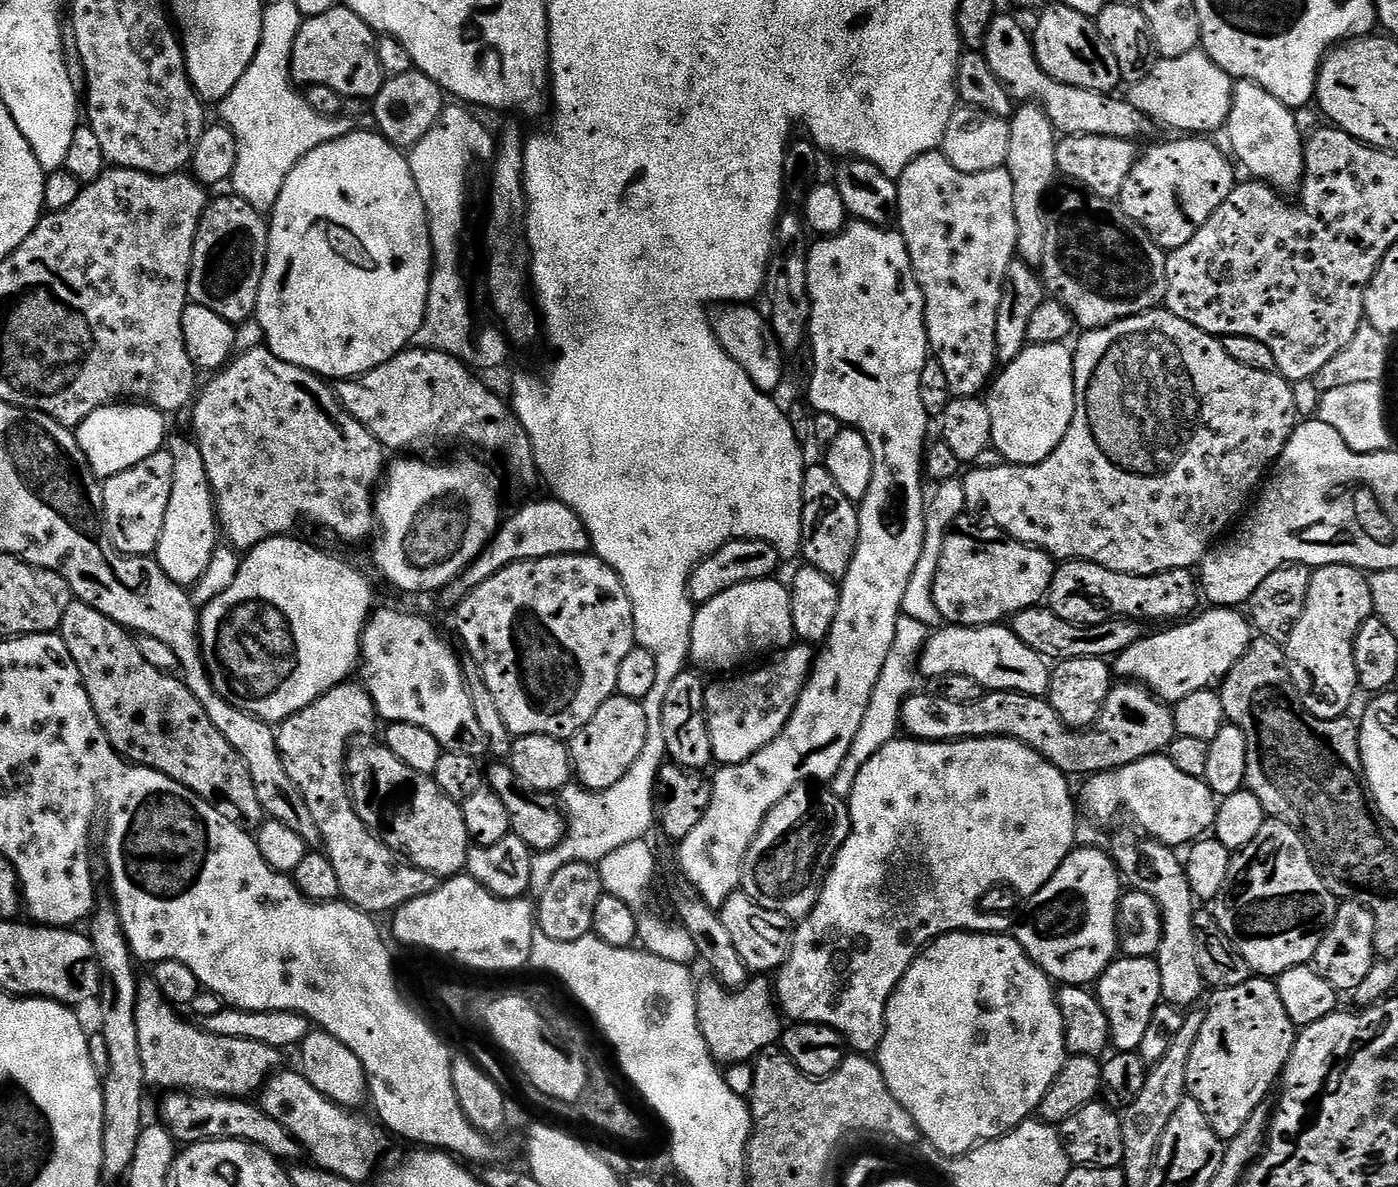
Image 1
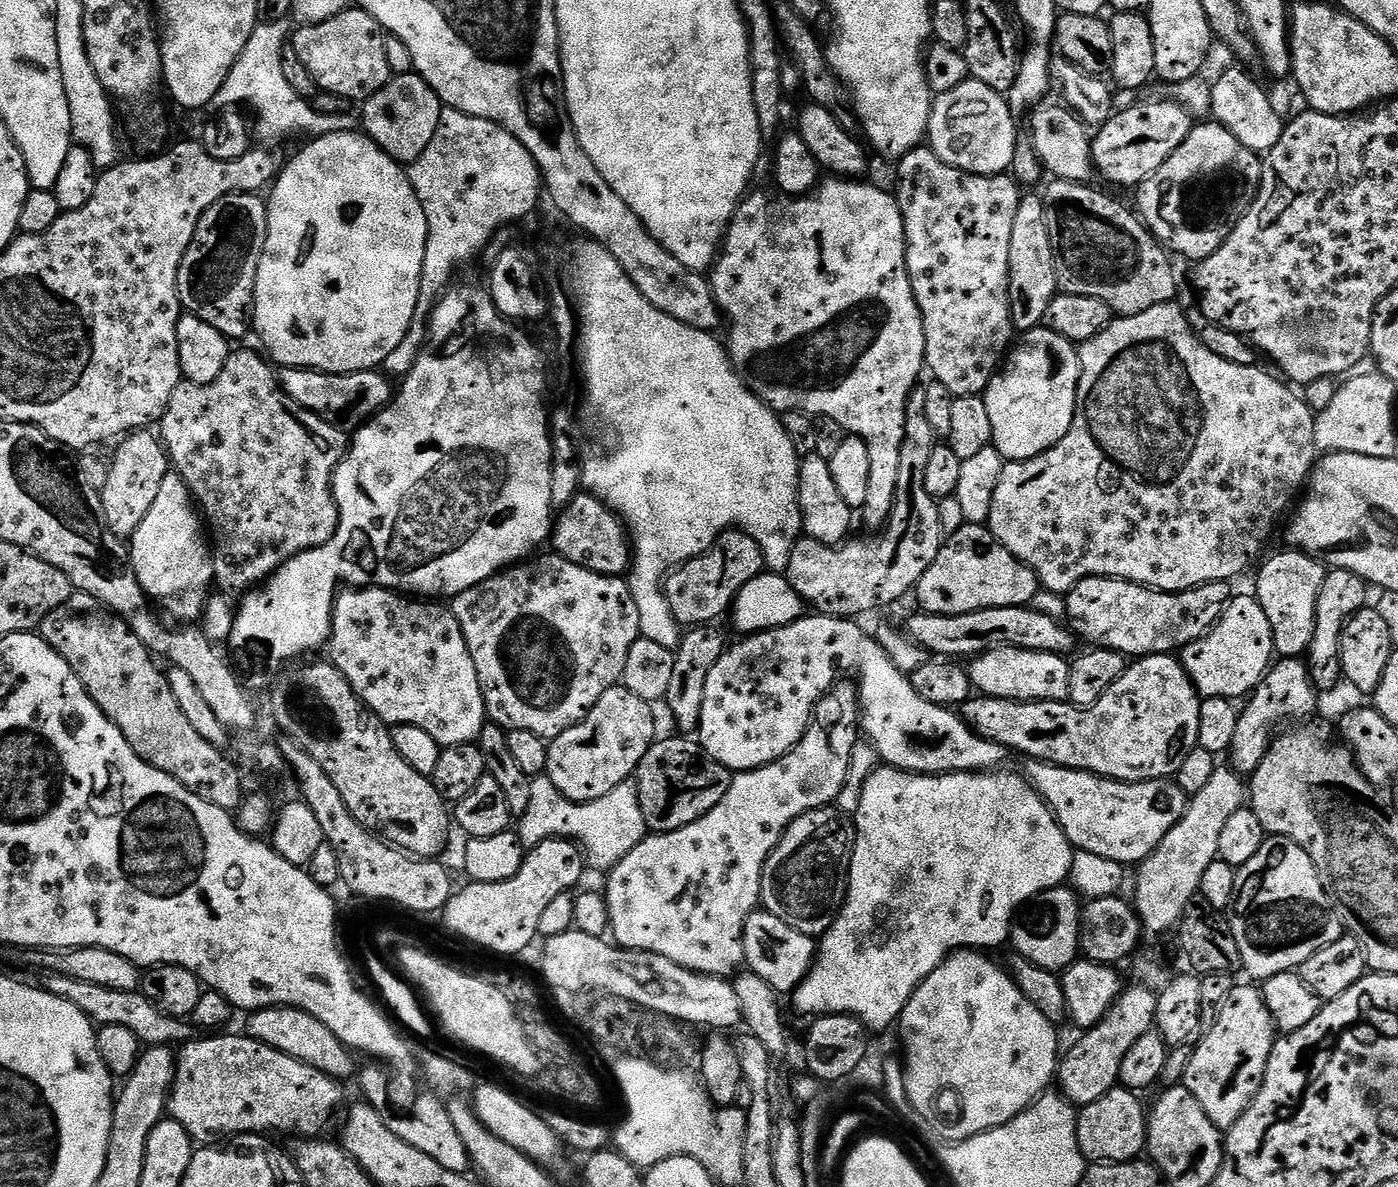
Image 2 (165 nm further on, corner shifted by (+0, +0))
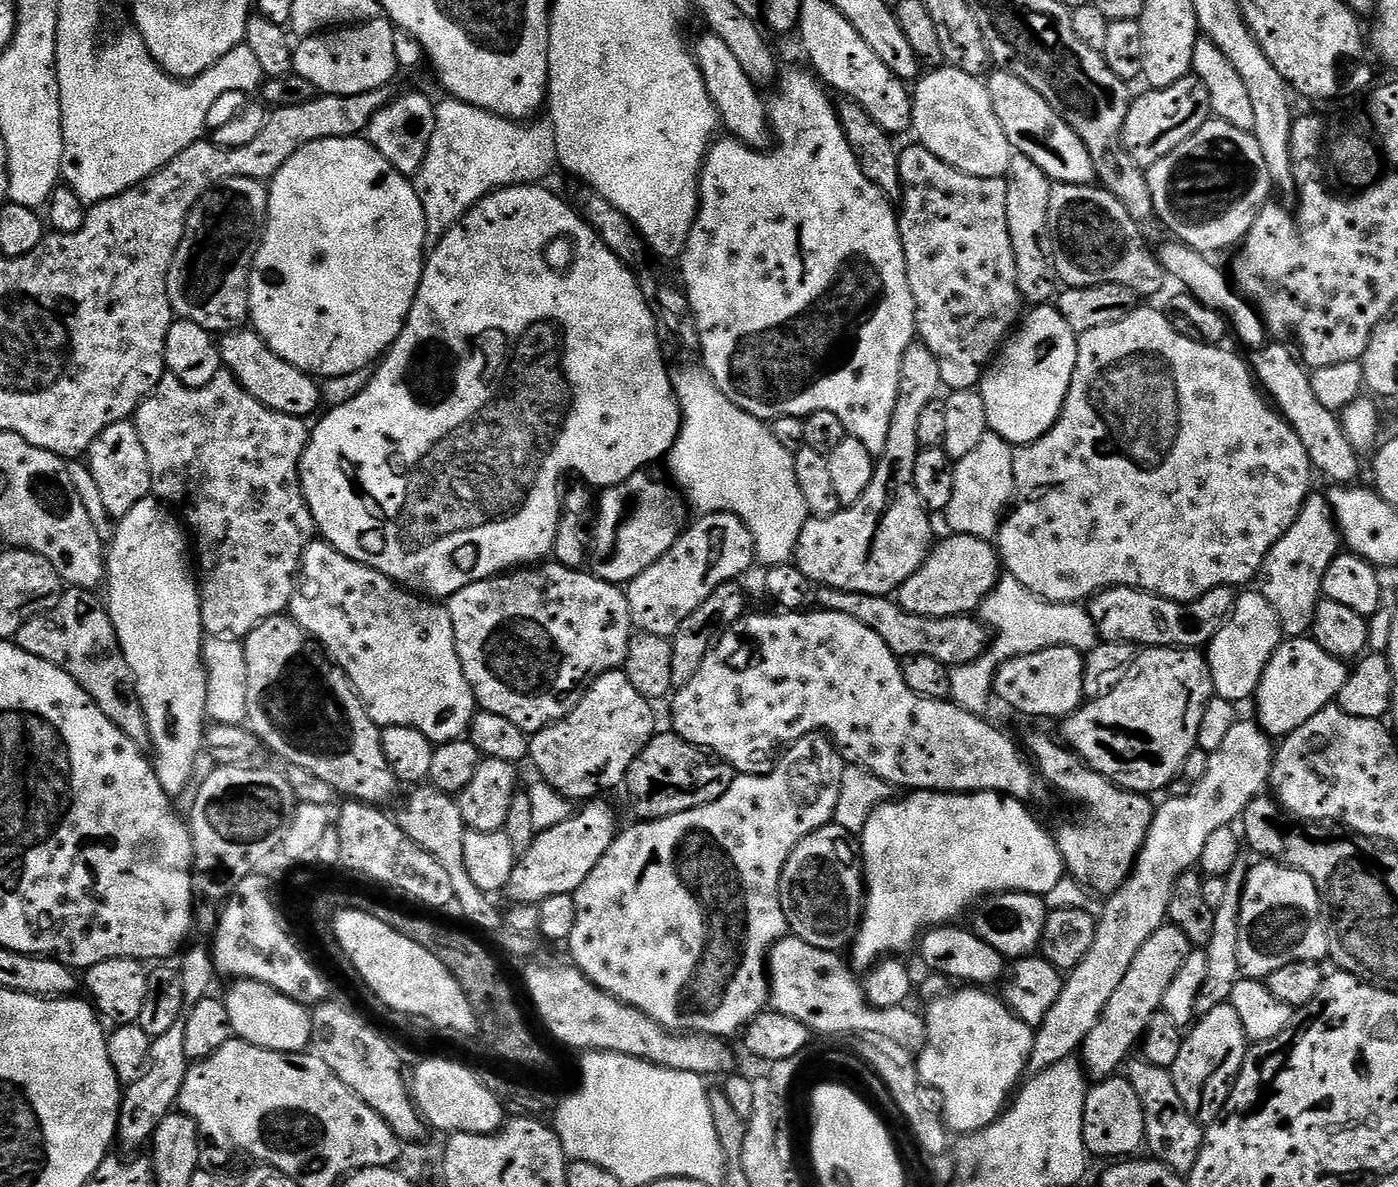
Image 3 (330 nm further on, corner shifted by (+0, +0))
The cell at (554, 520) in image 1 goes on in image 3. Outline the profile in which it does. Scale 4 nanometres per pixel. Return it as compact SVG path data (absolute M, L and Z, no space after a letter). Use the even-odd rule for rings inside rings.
M648 470L634 473L626 482L603 489L595 501L594 523L590 528L590 571L600 580L628 585L678 542L689 523L690 509L683 495L667 479L659 480L650 473Z

